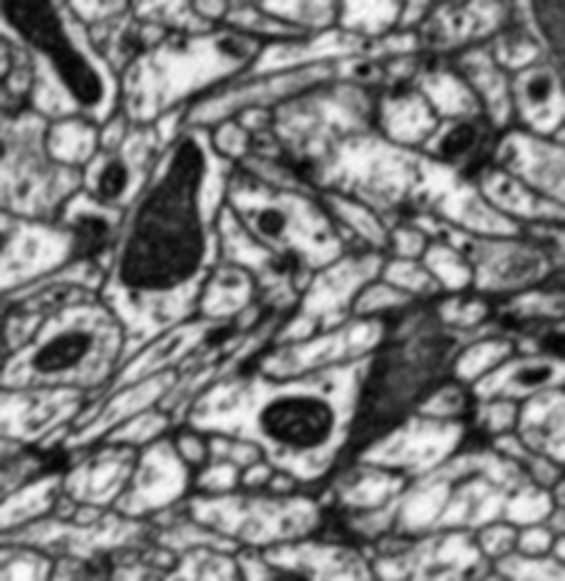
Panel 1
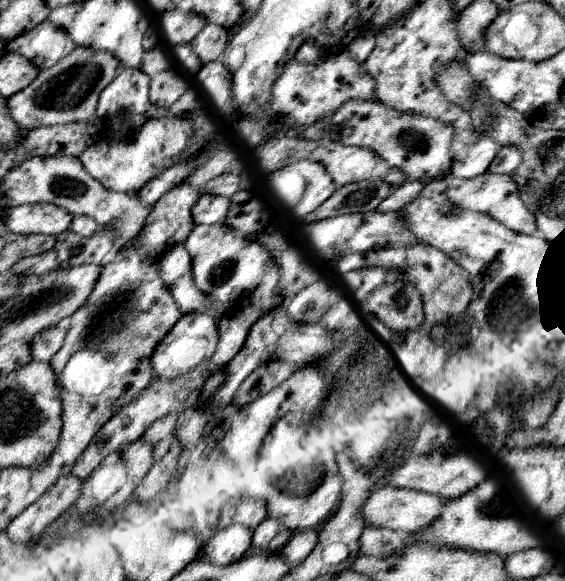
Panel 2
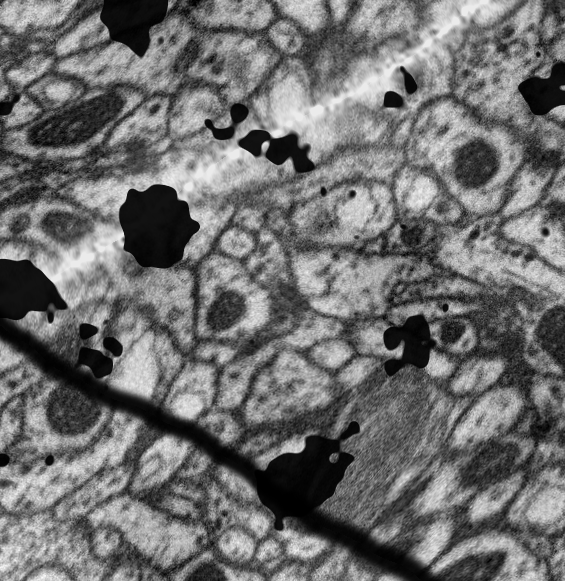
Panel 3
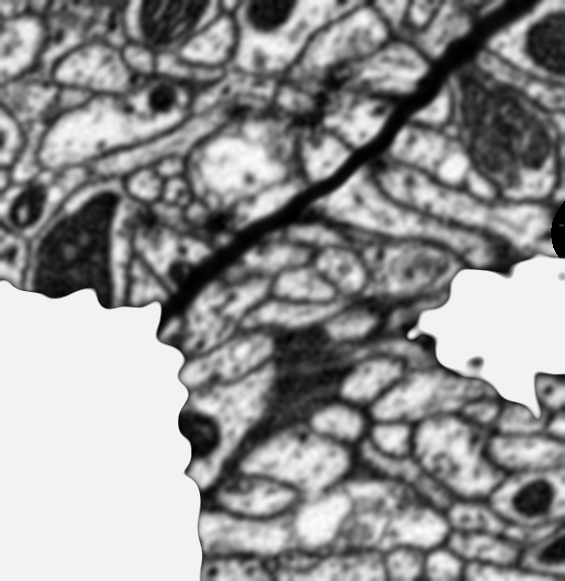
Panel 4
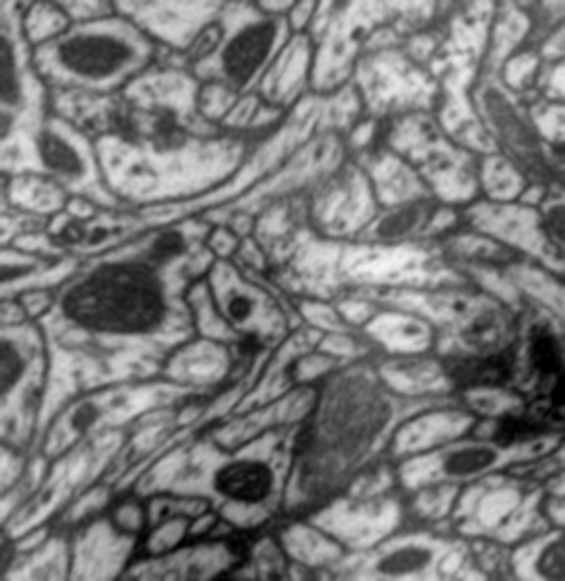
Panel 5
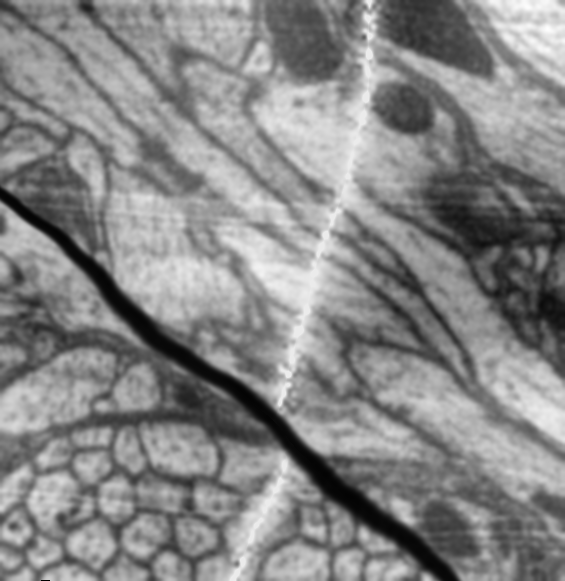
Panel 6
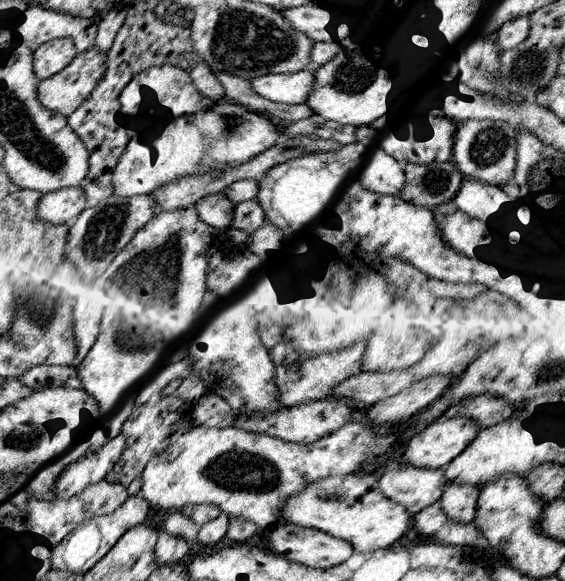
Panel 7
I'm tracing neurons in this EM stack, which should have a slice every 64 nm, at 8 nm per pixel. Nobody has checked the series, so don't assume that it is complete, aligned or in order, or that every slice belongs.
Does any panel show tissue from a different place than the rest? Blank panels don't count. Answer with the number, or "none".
6

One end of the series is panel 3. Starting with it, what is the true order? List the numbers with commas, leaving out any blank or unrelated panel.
3, 2, 5, 1, 4, 7

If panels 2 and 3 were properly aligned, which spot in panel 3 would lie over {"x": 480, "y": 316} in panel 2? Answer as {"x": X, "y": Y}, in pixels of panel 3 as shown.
{"x": 533, "y": 339}

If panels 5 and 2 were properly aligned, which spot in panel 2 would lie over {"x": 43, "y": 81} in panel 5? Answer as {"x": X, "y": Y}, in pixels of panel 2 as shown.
{"x": 29, "y": 127}

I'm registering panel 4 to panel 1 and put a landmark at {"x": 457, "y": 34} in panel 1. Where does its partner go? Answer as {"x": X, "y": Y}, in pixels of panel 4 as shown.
{"x": 368, "y": 77}

